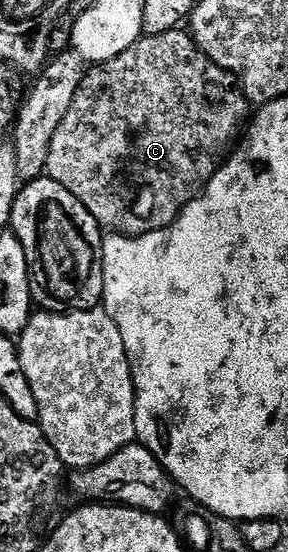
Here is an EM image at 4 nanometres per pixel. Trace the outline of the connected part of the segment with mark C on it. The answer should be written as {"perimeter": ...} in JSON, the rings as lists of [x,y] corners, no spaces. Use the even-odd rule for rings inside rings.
{"perimeter":[[[178,29],[162,35],[145,35],[113,60],[98,63],[86,70],[85,79],[75,93],[75,101],[71,101],[71,109],[67,109],[67,117],[63,117],[59,129],[55,129],[55,137],[51,137],[51,153],[47,153],[45,169],[48,178],[59,181],[59,185],[63,185],[70,191],[88,209],[91,217],[95,217],[95,221],[100,223],[102,228],[130,237],[162,231],[164,227],[171,226],[181,214],[182,209],[204,191],[211,177],[215,177],[217,170],[233,154],[242,138],[243,128],[250,115],[251,104],[241,91],[238,80],[227,69],[215,65],[215,61],[208,59],[197,48],[197,42],[193,40],[188,30]]]}

